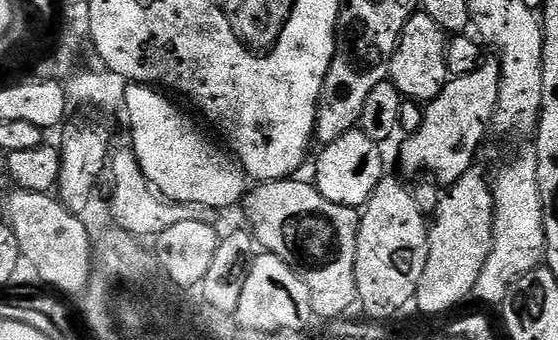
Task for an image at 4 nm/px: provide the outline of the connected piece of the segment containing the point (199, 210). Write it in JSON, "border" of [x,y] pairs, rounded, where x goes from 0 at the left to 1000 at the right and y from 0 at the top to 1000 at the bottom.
{"border":[[[208,438],[195,482],[195,518],[203,524],[203,582],[199,588],[201,650],[222,682],[231,682],[242,697],[272,700],[292,688],[312,659],[344,650],[348,656],[367,659],[369,665],[387,668],[394,641],[400,641],[398,621],[380,612],[371,600],[314,597],[294,588],[272,550],[258,515],[251,476],[244,465],[240,438]]]}

